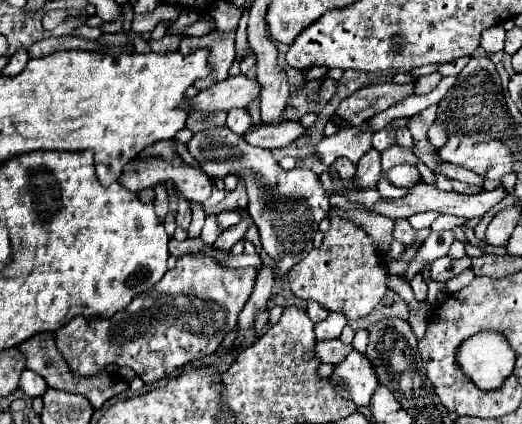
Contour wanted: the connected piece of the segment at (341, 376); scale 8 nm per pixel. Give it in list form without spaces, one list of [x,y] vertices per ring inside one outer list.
[[[351,351],[347,359],[335,367],[331,383],[339,395],[349,397],[359,407],[371,405],[371,397],[379,385],[369,359],[359,351]]]

